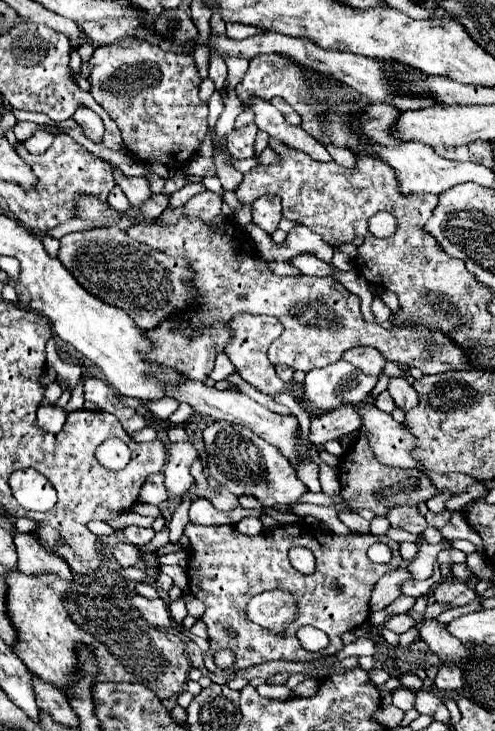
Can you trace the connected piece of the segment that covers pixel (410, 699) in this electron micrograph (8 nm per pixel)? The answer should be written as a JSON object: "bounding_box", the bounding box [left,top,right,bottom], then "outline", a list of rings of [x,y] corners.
{"bounding_box":[392,687,415,712],"outline":[[[402,687],[392,693],[392,704],[404,712],[414,707],[414,700],[415,693]]]}

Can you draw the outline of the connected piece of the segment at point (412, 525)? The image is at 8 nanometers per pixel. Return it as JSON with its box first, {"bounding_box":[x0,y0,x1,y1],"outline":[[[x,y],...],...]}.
{"bounding_box":[386,506,426,534],"outline":[[[396,506],[388,512],[386,518],[390,520],[392,528],[402,528],[414,534],[422,534],[426,528],[426,520],[418,514],[416,506]]]}

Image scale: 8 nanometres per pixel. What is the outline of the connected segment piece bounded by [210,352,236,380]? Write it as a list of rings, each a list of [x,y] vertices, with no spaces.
[[[218,354],[216,356],[216,364],[214,364],[214,370],[212,370],[212,374],[210,374],[210,378],[212,380],[224,380],[228,374],[232,374],[232,372],[236,372],[236,368],[232,366],[232,362],[228,360],[228,356],[226,354]]]

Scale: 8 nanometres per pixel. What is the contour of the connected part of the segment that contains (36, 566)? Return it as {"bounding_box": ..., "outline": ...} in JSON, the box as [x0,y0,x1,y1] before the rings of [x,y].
{"bounding_box":[14,534,74,582],"outline":[[[16,534],[14,536],[16,552],[18,552],[18,568],[22,574],[28,576],[40,576],[40,574],[52,574],[56,578],[64,578],[66,582],[74,580],[74,574],[62,558],[56,554],[46,552],[38,540],[36,534]]]}

